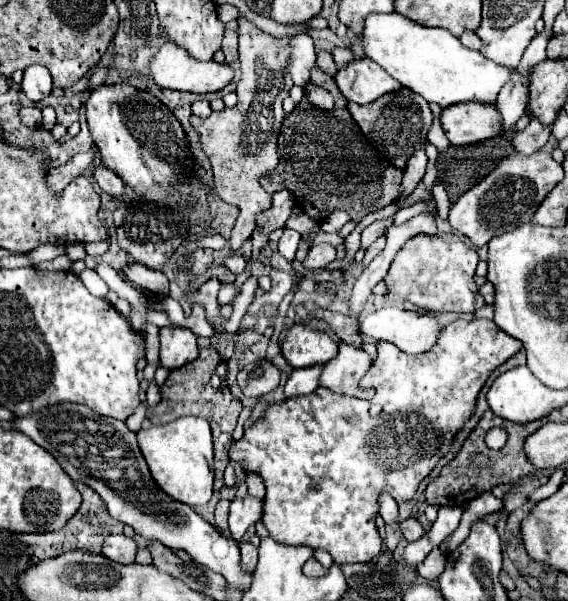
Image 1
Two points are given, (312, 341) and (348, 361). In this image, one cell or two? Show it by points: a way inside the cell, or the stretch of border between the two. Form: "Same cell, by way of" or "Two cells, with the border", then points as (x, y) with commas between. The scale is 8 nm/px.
Two cells, with the border (303, 323), (308, 328), (317, 329), (317, 331), (328, 334), (339, 348), (336, 358), (323, 365)

